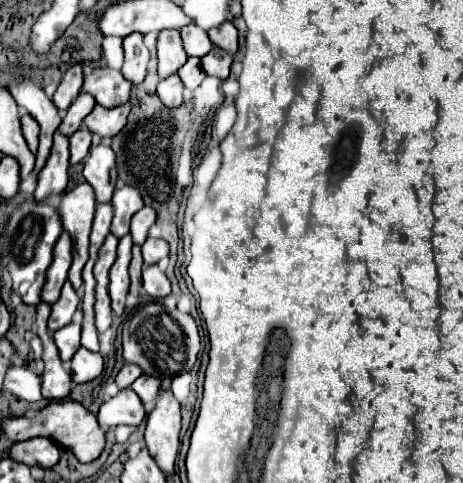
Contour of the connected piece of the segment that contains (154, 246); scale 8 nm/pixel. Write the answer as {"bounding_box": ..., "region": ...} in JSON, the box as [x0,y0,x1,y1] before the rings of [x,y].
{"bounding_box":[142,238,168,264],"region":[[[148,238],[142,244],[142,256],[144,256],[144,264],[158,264],[162,258],[168,256],[168,242],[166,240],[158,240],[158,238]]]}

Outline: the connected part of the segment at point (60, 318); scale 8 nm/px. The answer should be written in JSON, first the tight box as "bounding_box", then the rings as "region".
{"bounding_box":[48,280,80,334],"region":[[[66,280],[60,298],[52,304],[52,314],[50,314],[50,320],[48,320],[50,334],[72,322],[72,316],[74,316],[78,304],[80,304],[80,298],[76,296],[72,284]]]}

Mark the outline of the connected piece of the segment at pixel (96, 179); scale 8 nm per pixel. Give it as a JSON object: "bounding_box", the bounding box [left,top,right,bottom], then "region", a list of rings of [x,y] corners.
{"bounding_box":[84,146,118,202],"region":[[[94,146],[84,164],[84,178],[96,192],[98,202],[110,202],[118,178],[116,156],[110,146]]]}

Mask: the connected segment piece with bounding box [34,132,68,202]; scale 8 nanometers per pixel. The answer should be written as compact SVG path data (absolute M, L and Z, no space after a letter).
M60 132L54 134L54 146L46 168L38 176L38 186L34 192L36 202L46 200L52 194L62 194L68 184L68 138Z

